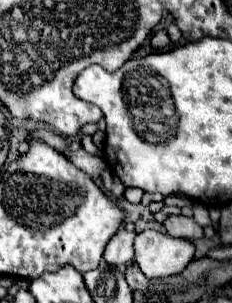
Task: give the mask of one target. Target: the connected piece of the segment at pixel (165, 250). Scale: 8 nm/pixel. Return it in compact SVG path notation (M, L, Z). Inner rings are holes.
M143 230L135 238L135 262L147 278L165 278L179 274L195 256L189 240L173 238L165 232Z

